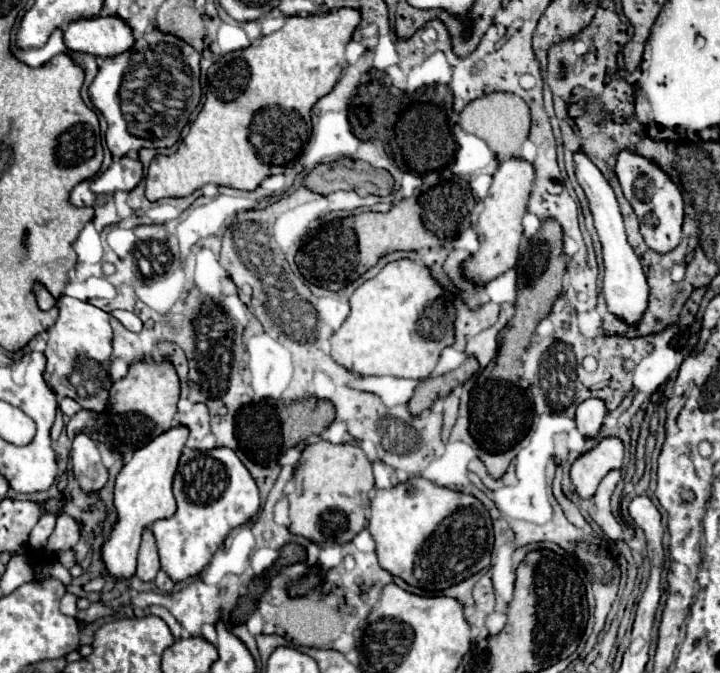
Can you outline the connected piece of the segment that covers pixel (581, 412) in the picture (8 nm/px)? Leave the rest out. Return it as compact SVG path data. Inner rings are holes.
M590 398L576 408L576 428L584 438L596 438L606 416L606 406L598 398Z

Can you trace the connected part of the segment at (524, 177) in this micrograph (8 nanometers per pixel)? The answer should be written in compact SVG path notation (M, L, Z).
M506 160L494 172L494 182L484 198L484 210L478 218L480 250L462 264L462 274L474 286L484 286L502 276L518 262L518 246L522 240L522 216L526 214L528 196L534 182L534 166L526 160Z

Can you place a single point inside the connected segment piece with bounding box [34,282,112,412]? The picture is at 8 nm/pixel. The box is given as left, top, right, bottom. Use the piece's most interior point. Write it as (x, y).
(82, 333)

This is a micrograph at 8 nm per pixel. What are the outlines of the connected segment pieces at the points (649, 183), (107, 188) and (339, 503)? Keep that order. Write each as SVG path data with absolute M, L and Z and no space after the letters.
M628 150L620 152L618 156L616 176L620 180L626 200L630 202L634 214L638 216L640 234L646 246L658 254L668 254L670 250L674 250L682 238L682 218L684 218L684 202L678 186L656 164Z
M118 158L112 166L92 180L90 188L96 194L114 194L114 192L130 192L142 180L142 164L138 158Z
M316 442L302 450L298 464L300 486L290 494L290 526L292 534L304 536L314 544L332 540L336 544L350 542L366 526L366 510L370 492L374 490L372 462L360 446Z

